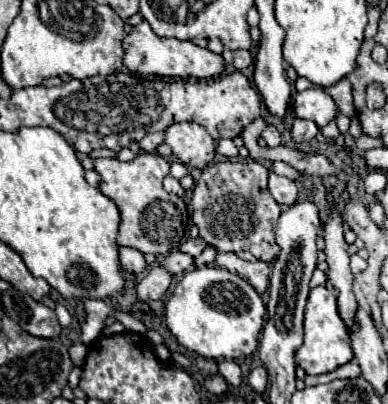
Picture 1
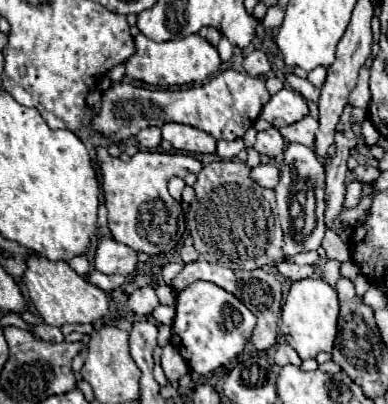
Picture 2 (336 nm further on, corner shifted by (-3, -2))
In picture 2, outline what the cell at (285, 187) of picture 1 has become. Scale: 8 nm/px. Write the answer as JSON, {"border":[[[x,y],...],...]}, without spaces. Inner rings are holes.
{"border":[[[259,163],[257,167],[251,169],[251,179],[261,185],[261,187],[267,187],[267,189],[275,189],[275,185],[279,183],[279,169],[275,165],[263,165]]]}

